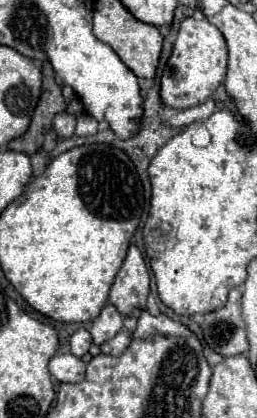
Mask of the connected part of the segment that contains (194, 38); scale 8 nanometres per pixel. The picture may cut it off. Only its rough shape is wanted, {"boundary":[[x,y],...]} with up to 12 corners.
{"boundary":[[207,19],[181,21],[161,75],[161,103],[205,103],[227,71],[227,45]]}

